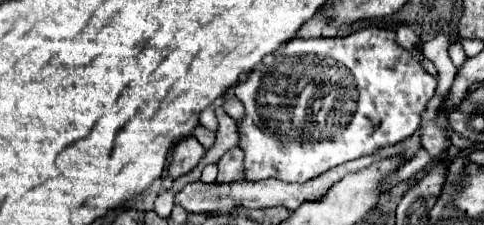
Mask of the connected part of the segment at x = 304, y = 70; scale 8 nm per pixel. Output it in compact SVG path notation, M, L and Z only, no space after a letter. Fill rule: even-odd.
M366 27L334 39L296 37L288 41L268 63L260 63L246 81L234 87L234 95L246 107L246 117L238 123L246 179L306 183L336 165L372 155L374 151L392 147L394 143L402 143L418 129L420 113L434 91L436 79L422 69L418 59L396 43L394 31Z

